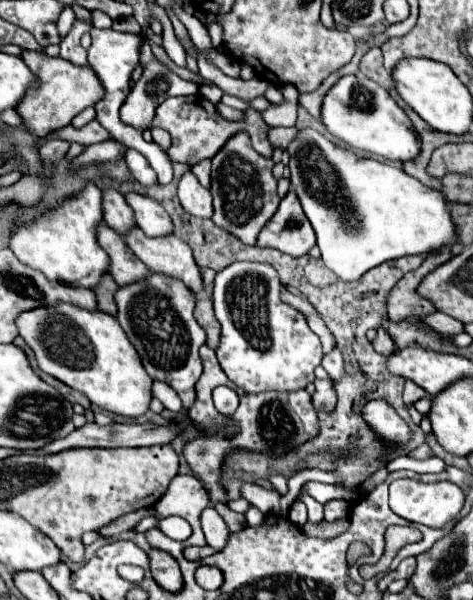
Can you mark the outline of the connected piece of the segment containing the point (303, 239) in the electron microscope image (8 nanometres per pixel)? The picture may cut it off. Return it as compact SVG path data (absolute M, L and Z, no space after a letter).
M290 190L280 202L274 218L262 228L258 246L270 246L290 256L304 256L314 244L314 230L300 206L298 196Z

